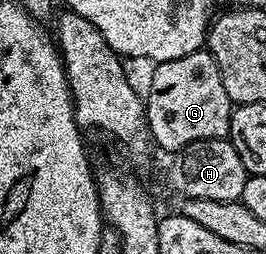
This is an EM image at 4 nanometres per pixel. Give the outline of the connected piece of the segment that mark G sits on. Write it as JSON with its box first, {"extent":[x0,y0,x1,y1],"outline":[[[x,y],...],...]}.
{"extent":[145,50,232,154],"outline":[[[199,50],[192,54],[184,54],[184,58],[172,58],[163,64],[154,64],[154,73],[150,76],[150,93],[145,93],[146,125],[150,128],[150,138],[158,144],[166,154],[179,152],[197,140],[221,140],[229,137],[232,101],[228,98],[228,90],[224,90],[224,78],[220,78],[218,64],[209,50]]]}

